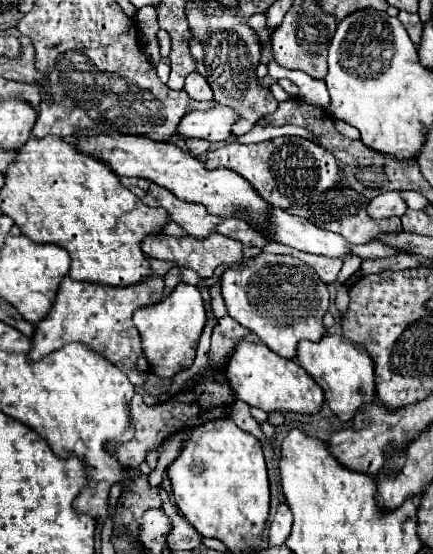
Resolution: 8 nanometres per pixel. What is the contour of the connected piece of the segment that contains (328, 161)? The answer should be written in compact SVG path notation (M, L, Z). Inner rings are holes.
M277 137L255 145L241 145L235 141L221 149L209 151L205 167L207 169L225 167L239 173L271 207L279 209L301 207L303 203L309 203L315 195L331 187L337 187L341 179L337 159L329 151L325 151L323 147L315 145L305 137Z

